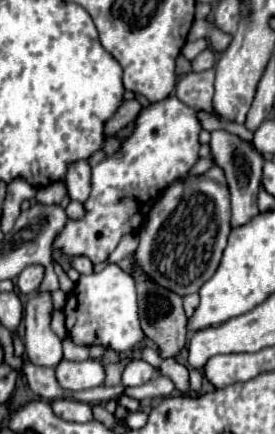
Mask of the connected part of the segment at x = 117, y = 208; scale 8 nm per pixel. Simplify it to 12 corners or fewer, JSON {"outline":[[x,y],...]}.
{"outline":[[175,94],[97,150],[85,216],[53,248],[105,262],[199,160],[201,122]]}

